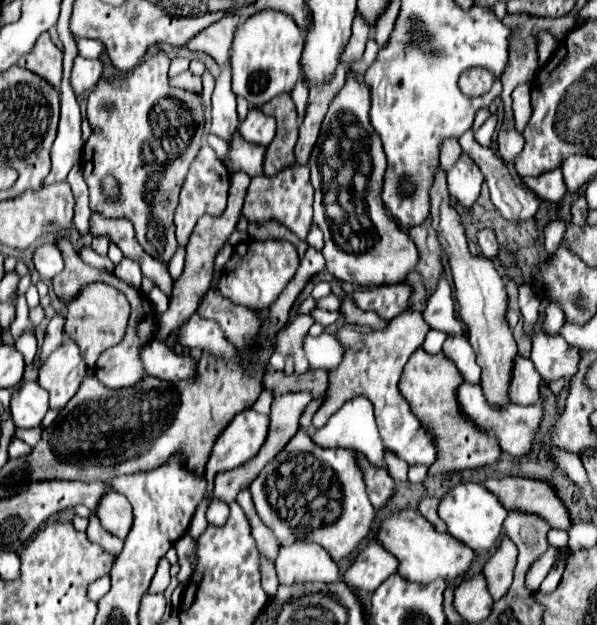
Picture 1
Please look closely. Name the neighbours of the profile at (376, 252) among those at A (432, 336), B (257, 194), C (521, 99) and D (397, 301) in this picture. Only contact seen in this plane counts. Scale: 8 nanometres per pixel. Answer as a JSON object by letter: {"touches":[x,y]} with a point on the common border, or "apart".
{"A":"apart","B":{"touches":[313,192]},"C":"apart","D":{"touches":[377,285]}}

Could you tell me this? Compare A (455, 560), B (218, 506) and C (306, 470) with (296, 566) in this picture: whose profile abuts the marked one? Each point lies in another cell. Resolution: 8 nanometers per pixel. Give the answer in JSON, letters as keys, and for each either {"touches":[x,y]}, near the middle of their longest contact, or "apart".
{"A":"apart","B":"apart","C":{"touches":[317,544]}}

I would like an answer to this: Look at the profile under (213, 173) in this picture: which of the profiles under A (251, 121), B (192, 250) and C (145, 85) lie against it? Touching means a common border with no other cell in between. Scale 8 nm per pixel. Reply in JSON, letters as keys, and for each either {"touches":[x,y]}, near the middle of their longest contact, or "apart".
{"A":"apart","B":{"touches":[210,215]},"C":{"touches":[180,192]}}

